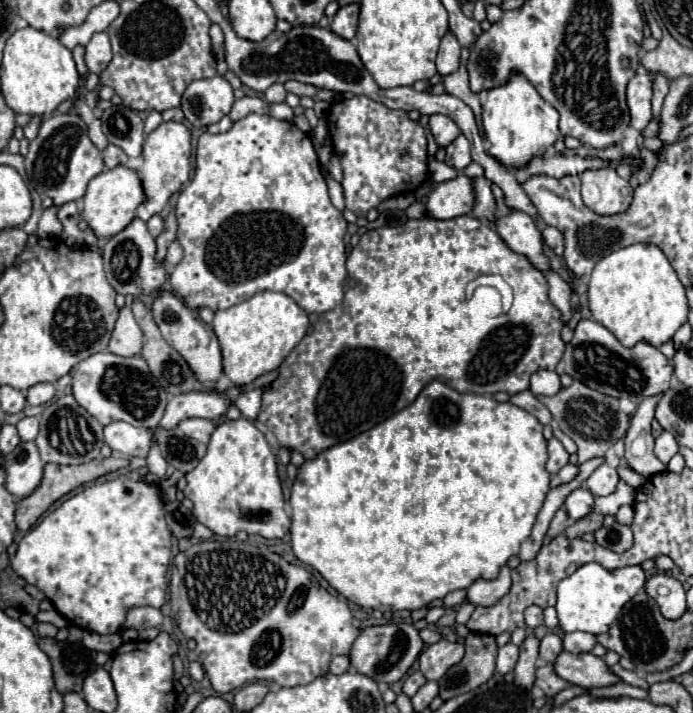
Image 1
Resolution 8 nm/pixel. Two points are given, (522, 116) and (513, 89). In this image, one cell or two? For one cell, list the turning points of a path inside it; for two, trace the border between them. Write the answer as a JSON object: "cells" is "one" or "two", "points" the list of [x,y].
{"cells":"one","points":[[520,103]]}

